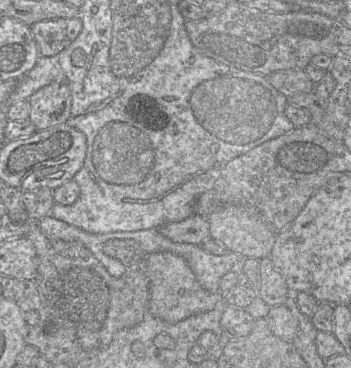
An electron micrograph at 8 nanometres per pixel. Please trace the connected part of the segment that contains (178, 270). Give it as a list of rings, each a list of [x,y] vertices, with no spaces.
[[[174,253],[149,254],[146,271],[149,281],[148,312],[165,322],[173,324],[197,313],[211,311],[222,300],[222,294],[204,289],[185,259]]]

